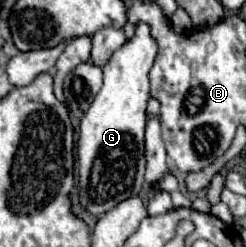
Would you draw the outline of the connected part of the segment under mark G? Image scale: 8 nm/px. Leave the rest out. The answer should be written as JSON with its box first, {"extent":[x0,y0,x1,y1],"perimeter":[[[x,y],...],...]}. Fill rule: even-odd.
{"extent":[79,27,157,215],"perimeter":[[[135,27],[135,37],[113,53],[103,67],[103,87],[79,125],[79,205],[91,215],[103,215],[121,201],[143,193],[145,173],[145,107],[149,101],[149,69],[157,55],[157,43],[149,27]]]}

